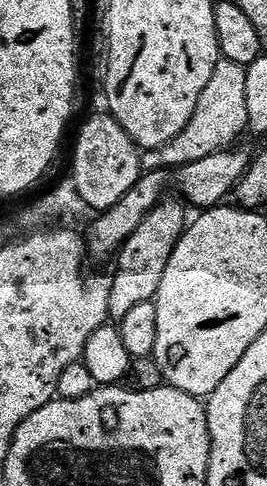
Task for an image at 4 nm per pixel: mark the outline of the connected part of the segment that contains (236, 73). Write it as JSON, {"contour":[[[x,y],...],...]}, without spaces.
{"contour":[[[221,58],[210,76],[210,84],[202,91],[198,108],[190,116],[190,124],[170,140],[161,150],[150,150],[143,155],[142,166],[145,171],[166,170],[194,164],[194,160],[206,160],[220,150],[227,150],[240,133],[248,130],[248,113],[246,112],[246,68]]]}

